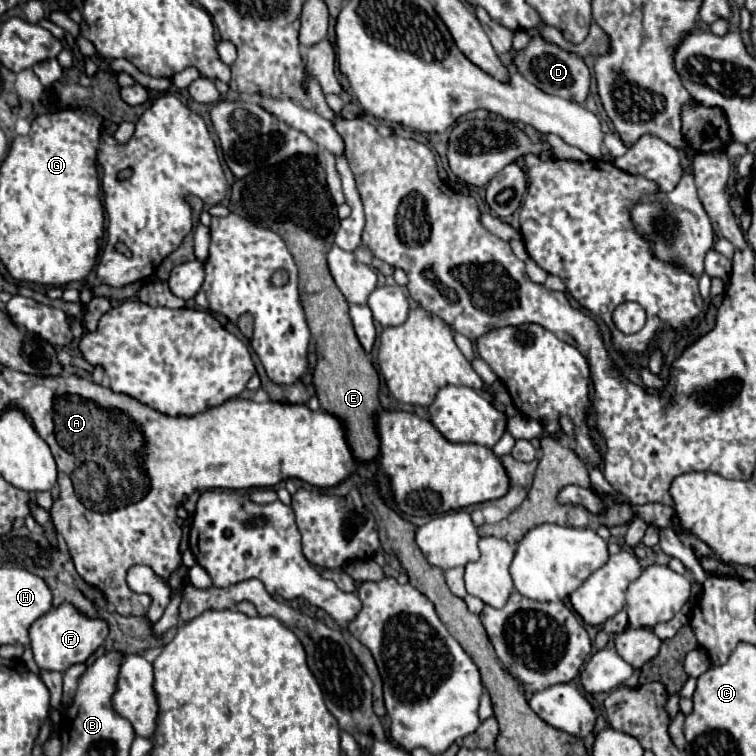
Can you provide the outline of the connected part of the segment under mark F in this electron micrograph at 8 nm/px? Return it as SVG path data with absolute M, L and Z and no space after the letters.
M64 602L58 608L52 608L44 616L40 616L30 626L30 640L32 640L32 652L38 668L42 670L58 670L64 672L72 664L86 662L94 650L106 640L108 636L108 624L102 618L88 618L84 616L76 606Z

